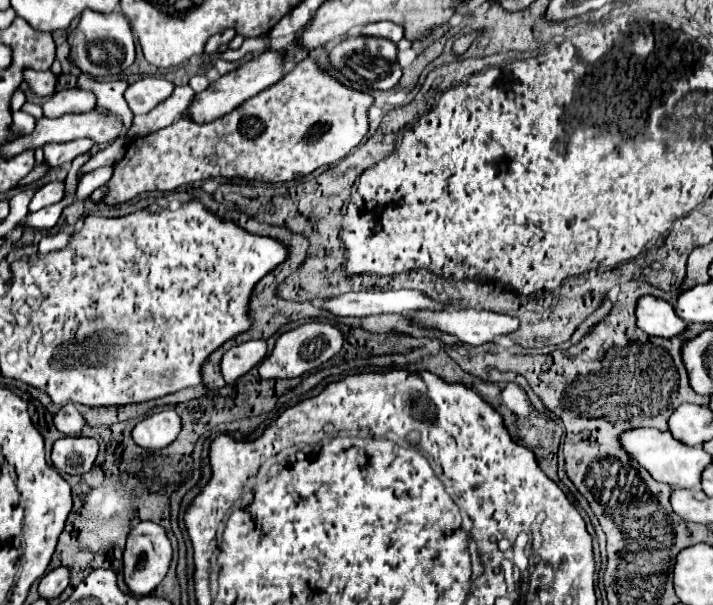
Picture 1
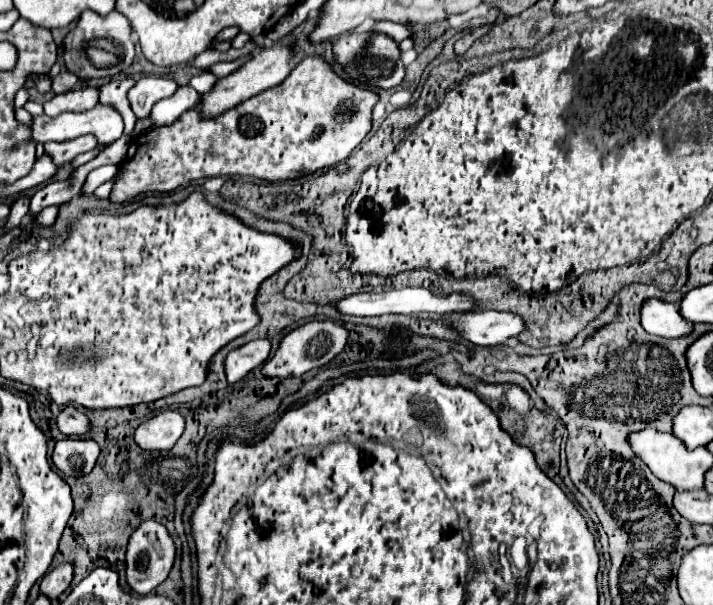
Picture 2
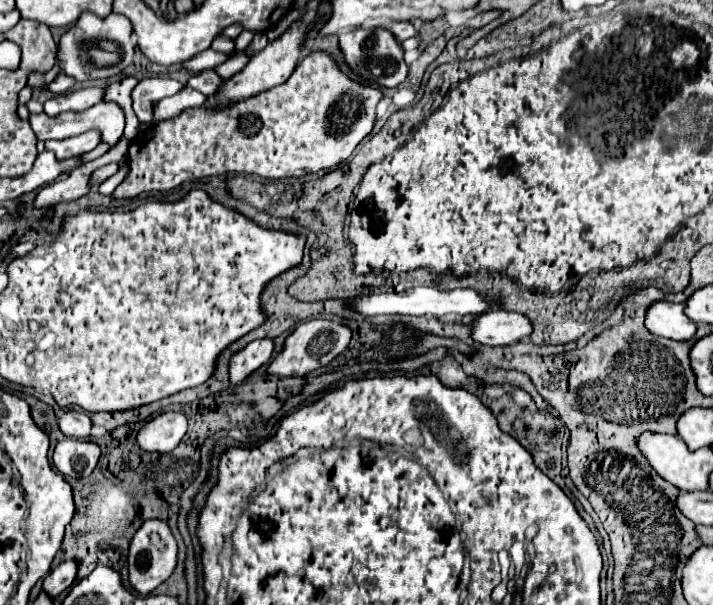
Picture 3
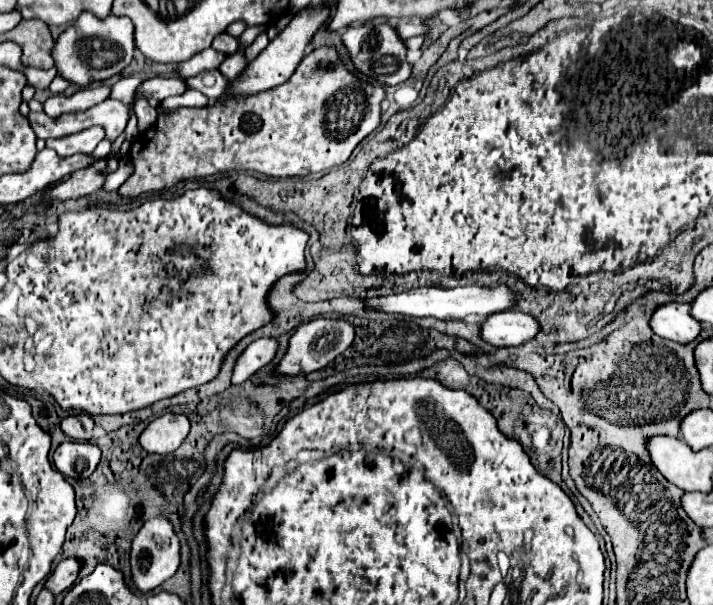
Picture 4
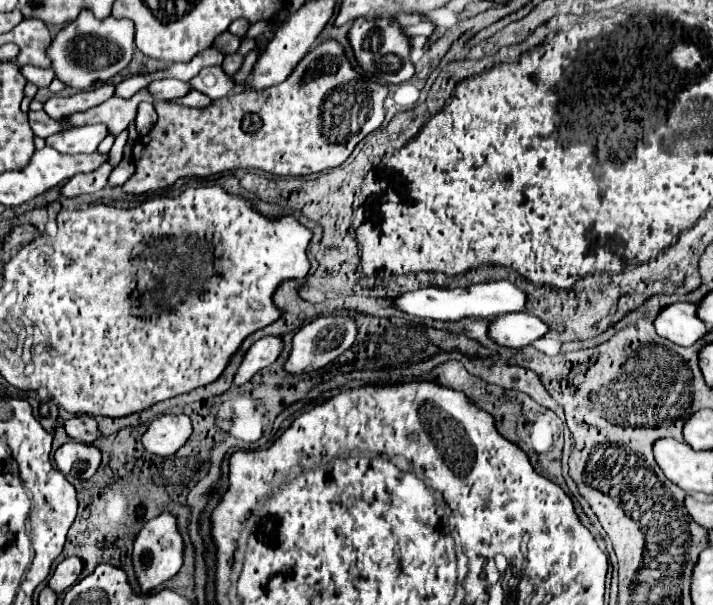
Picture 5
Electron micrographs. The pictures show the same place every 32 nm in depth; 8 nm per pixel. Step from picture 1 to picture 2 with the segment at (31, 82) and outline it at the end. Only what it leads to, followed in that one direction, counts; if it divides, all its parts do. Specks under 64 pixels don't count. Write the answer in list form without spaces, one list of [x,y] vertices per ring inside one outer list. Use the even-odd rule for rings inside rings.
[[[30,74],[28,78],[34,82],[34,86],[36,86],[36,90],[38,90],[40,94],[52,92],[52,78],[50,78],[48,74]]]

